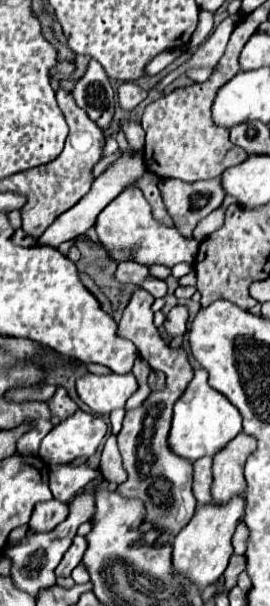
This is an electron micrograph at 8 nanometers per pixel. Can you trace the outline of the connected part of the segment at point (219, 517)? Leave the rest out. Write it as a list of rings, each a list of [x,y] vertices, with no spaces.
[[[233,496],[227,504],[207,504],[199,506],[189,520],[189,524],[175,536],[173,540],[173,566],[175,572],[189,578],[195,586],[201,590],[209,584],[215,584],[221,574],[225,572],[229,558],[233,554],[231,536],[239,524],[239,518],[243,518],[245,512],[245,498]]]

